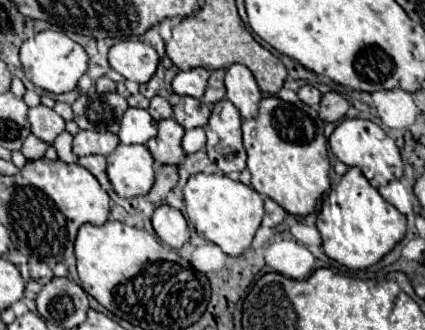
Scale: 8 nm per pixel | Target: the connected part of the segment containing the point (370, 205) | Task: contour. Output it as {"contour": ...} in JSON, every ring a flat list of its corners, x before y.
{"contour":[[350,168,323,201,316,226,324,252,350,270,364,270,382,260,406,234,406,216,388,204,358,168]]}

